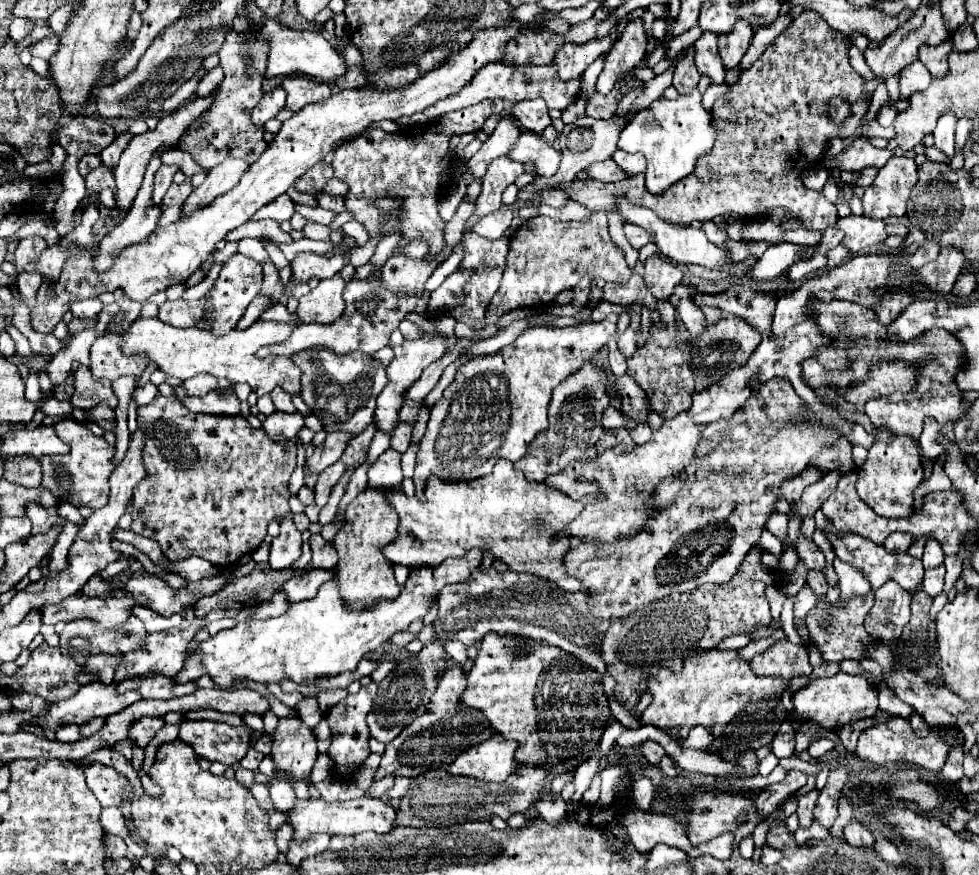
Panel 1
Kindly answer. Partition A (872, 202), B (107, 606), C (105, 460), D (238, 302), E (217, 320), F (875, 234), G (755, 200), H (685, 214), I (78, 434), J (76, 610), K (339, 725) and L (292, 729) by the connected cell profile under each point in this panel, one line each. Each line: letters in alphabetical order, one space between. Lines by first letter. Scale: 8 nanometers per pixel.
A
B J
C I
D E
F
G H
K
L

